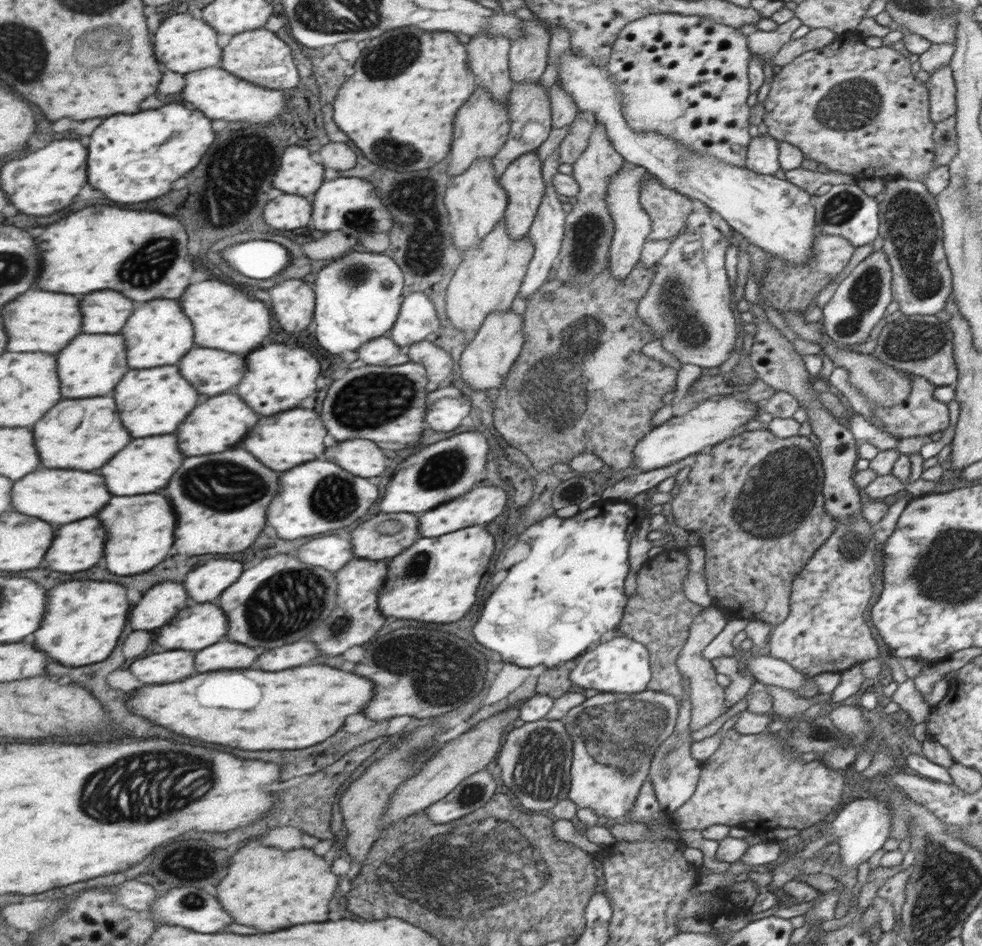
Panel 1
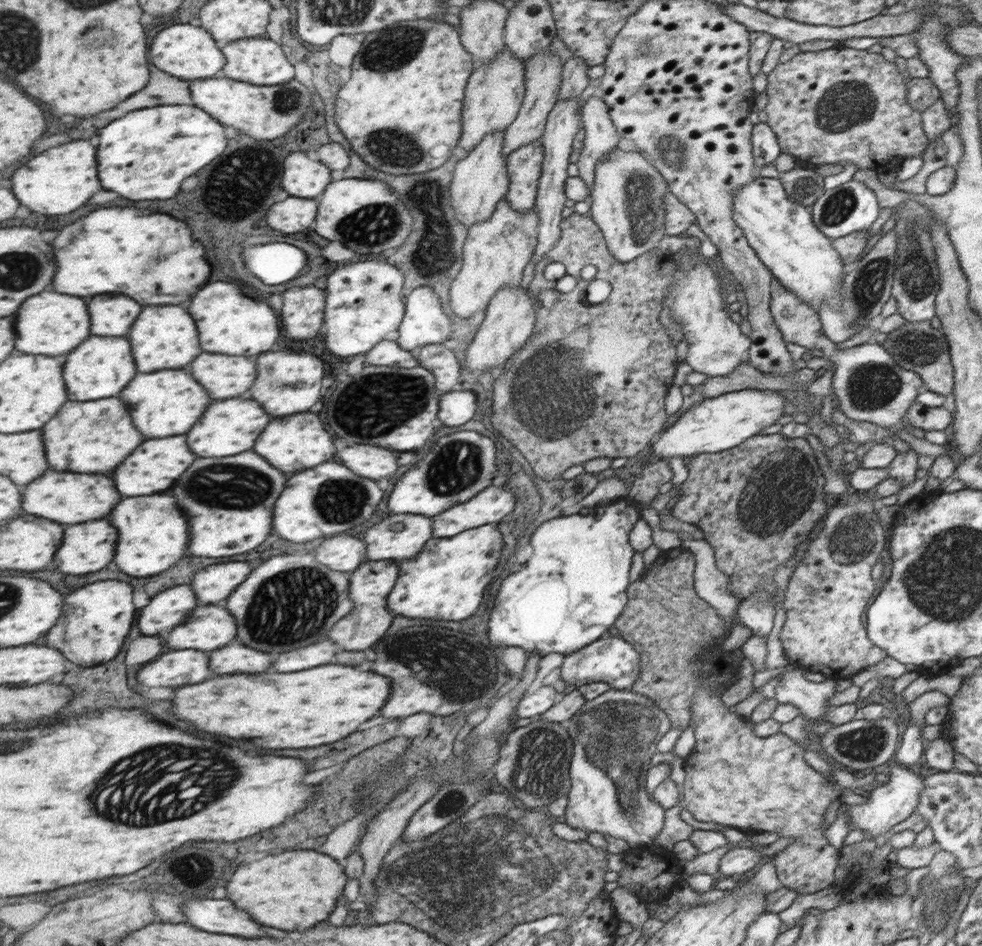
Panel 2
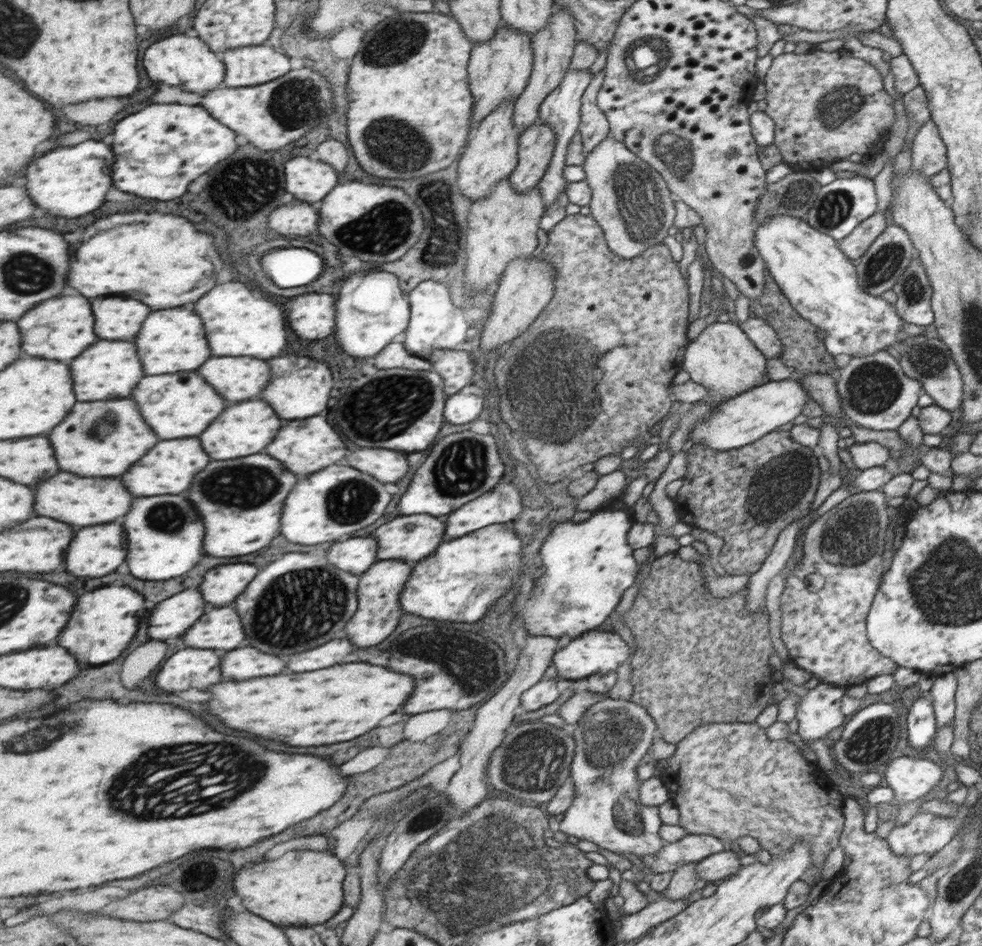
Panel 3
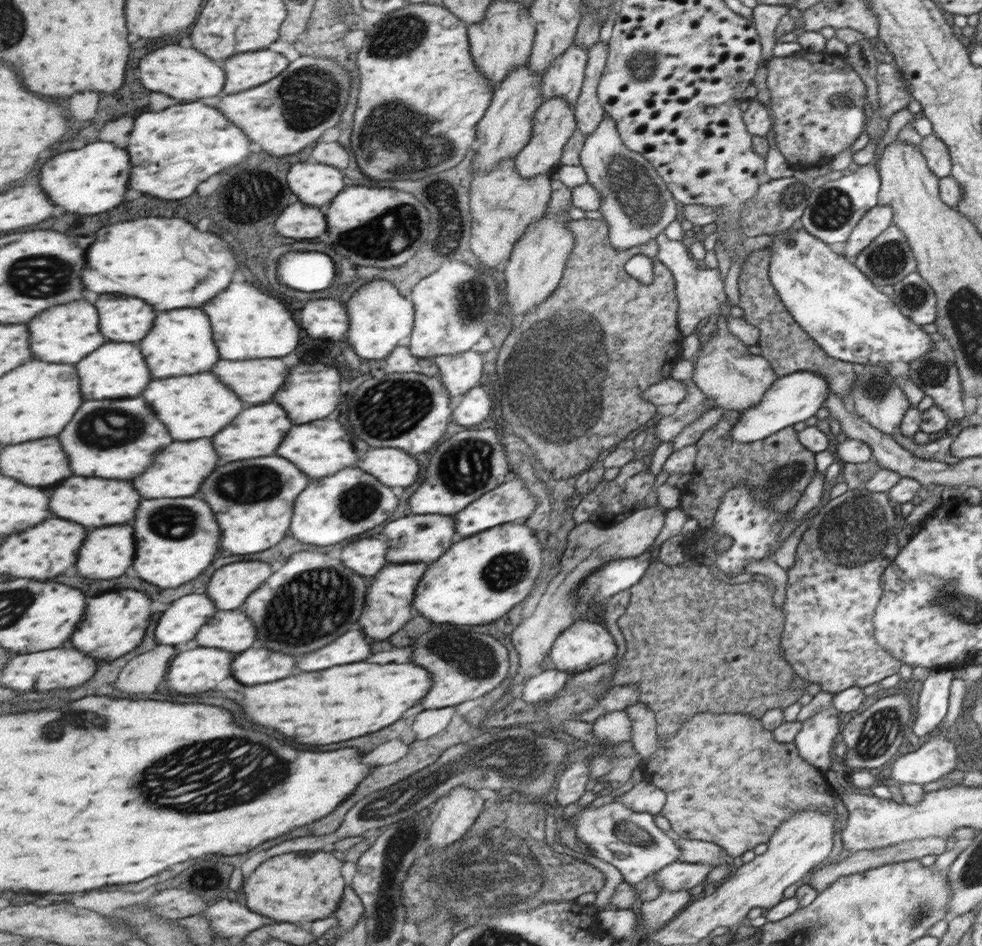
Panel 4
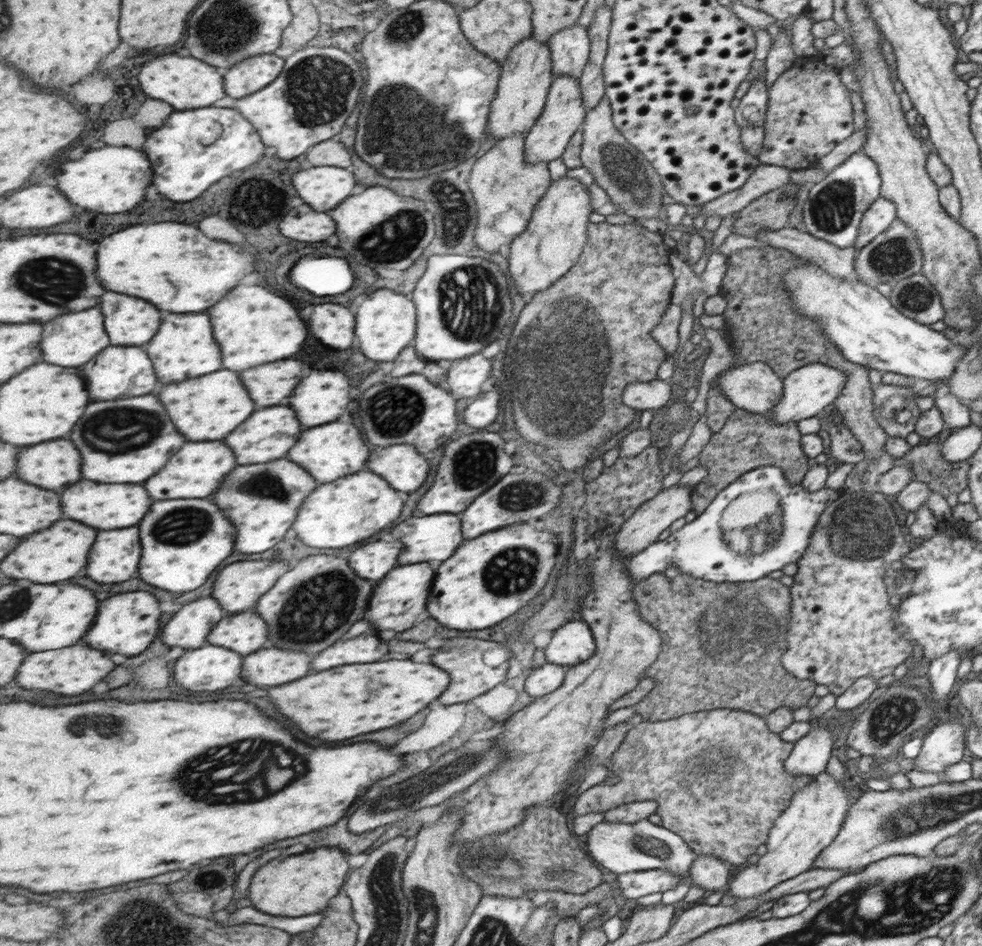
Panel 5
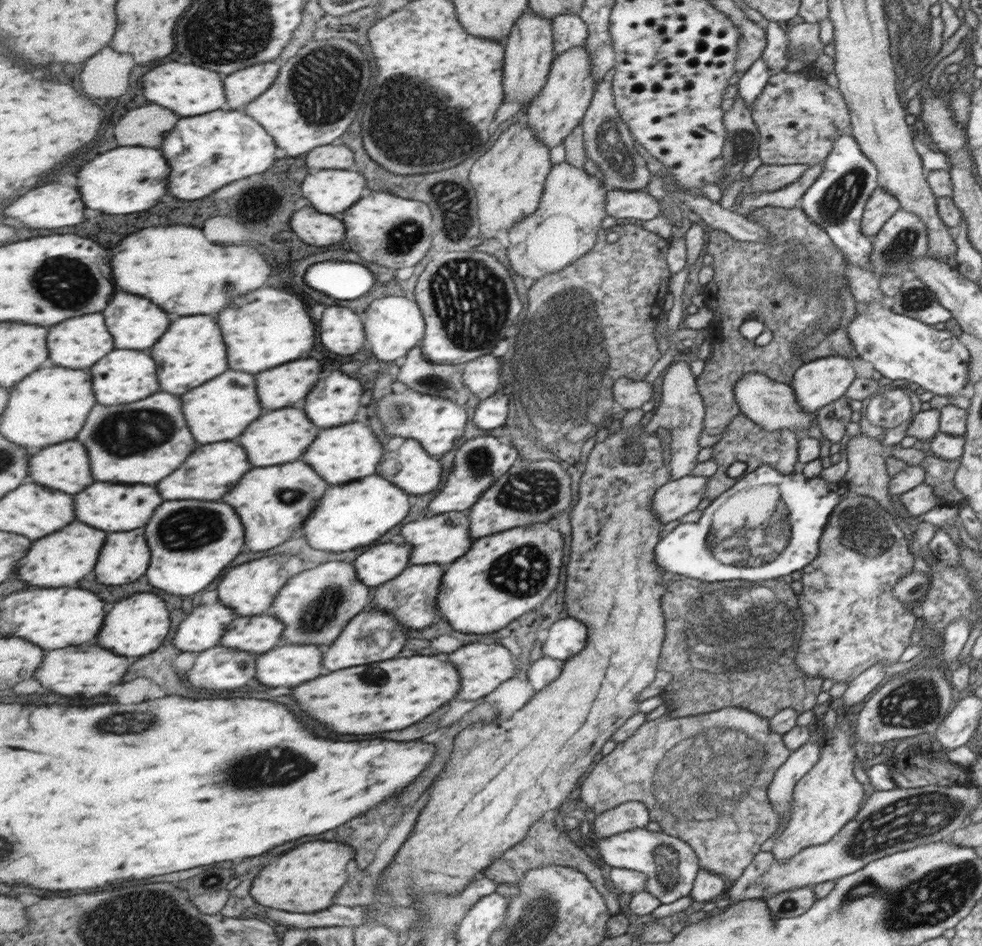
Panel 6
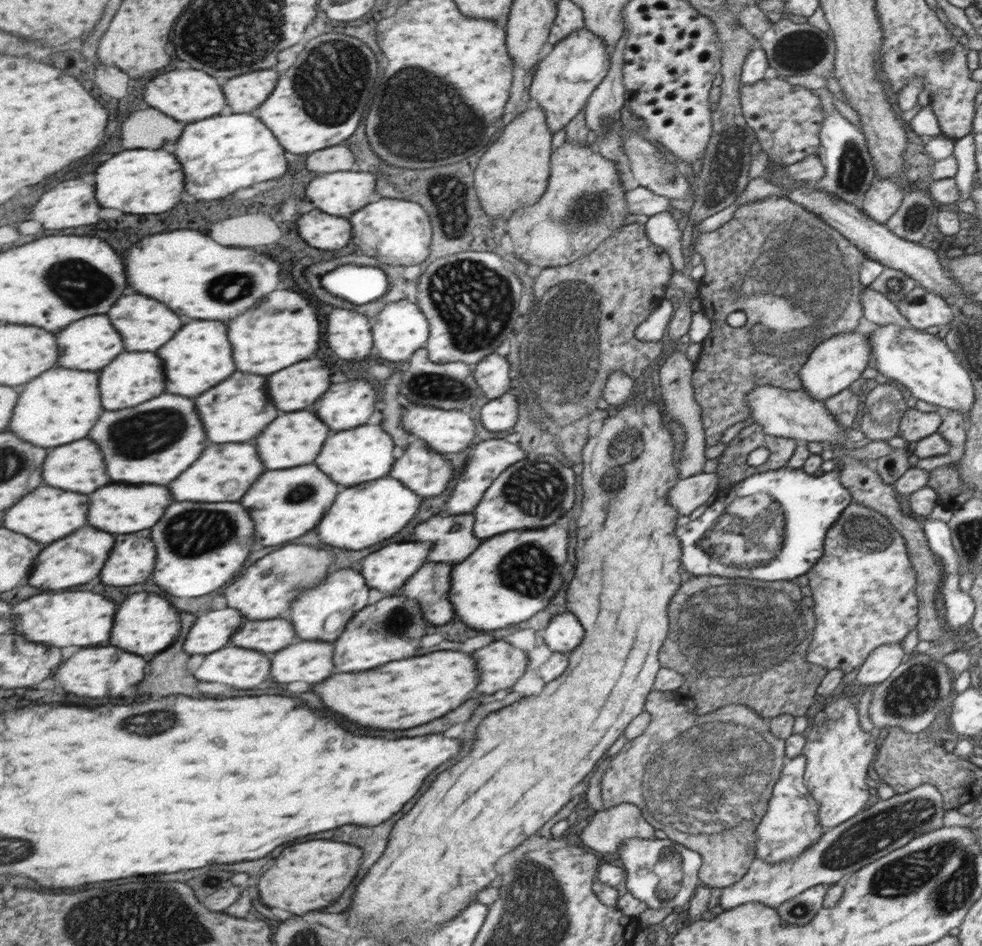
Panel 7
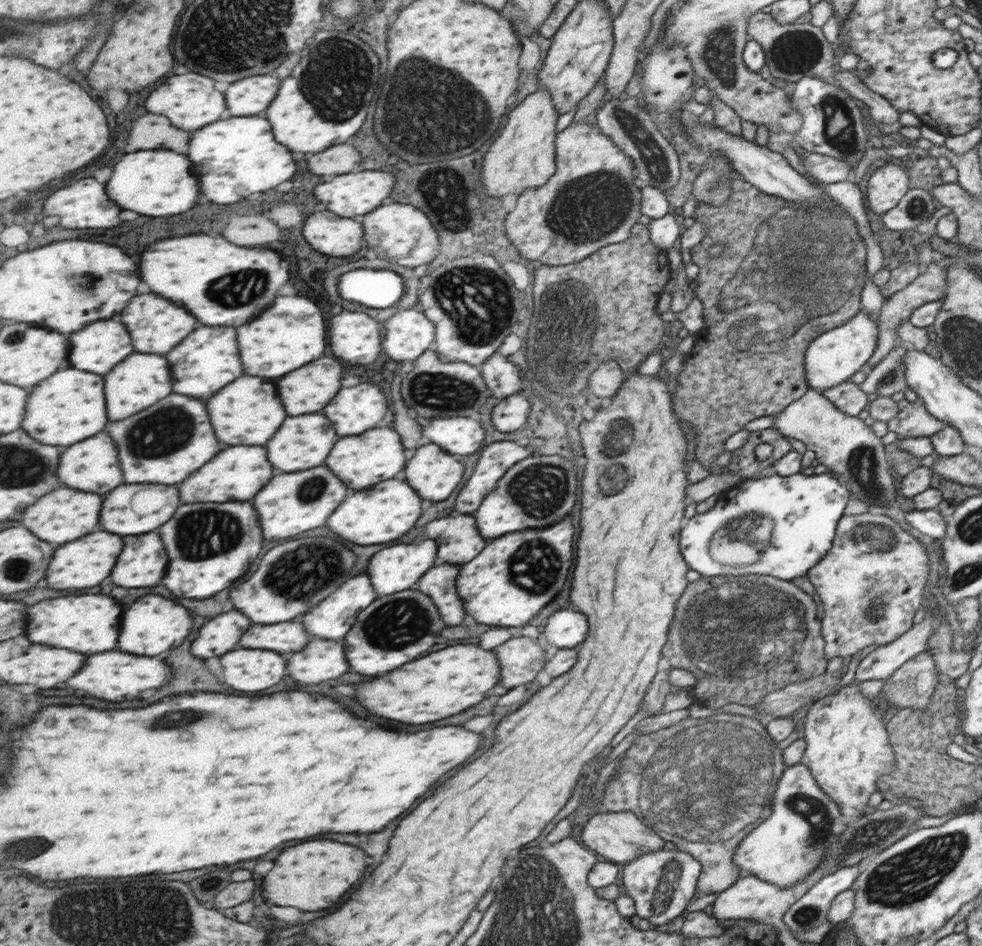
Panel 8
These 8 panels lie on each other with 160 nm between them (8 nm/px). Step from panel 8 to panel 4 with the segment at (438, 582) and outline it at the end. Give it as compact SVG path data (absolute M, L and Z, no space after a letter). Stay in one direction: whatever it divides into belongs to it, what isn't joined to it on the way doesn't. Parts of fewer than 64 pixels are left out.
M389 564L375 578L369 578L371 580L369 596L367 596L369 606L365 606L365 614L361 616L361 622L359 622L365 630L365 634L369 634L371 638L377 638L377 640L387 640L395 632L405 628L405 624L413 616L415 592L417 592L417 586L419 586L425 570L427 570L427 564Z

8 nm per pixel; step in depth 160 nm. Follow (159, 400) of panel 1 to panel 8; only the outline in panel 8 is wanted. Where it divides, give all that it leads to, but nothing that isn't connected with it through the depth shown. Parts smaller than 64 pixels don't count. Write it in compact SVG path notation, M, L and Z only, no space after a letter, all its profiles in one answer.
M241 376L237 382L225 386L225 390L209 398L209 412L213 414L217 436L231 446L265 446L287 418L277 386L255 376Z

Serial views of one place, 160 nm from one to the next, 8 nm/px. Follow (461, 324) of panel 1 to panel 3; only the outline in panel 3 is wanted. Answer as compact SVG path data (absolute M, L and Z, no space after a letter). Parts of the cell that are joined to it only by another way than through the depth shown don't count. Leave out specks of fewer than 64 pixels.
M510 179L499 181L487 198L472 204L469 218L469 238L467 238L467 288L473 294L485 288L491 289L491 282L498 282L504 276L508 264L516 258L529 257L539 246L539 230L546 212L546 204L538 186L531 192L517 194Z

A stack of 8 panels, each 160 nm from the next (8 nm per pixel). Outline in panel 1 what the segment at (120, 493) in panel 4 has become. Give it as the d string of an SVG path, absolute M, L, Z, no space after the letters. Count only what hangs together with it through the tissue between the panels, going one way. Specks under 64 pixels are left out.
M41 468L29 478L21 478L13 488L13 502L17 502L17 512L27 516L37 516L51 524L69 524L89 516L99 514L111 500L105 478L93 472L81 470L49 470Z

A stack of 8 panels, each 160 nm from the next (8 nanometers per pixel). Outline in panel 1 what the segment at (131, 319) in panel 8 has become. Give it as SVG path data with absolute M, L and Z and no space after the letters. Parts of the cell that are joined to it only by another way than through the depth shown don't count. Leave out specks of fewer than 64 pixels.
M115 290L87 294L81 302L85 310L85 332L119 334L135 310L135 302Z

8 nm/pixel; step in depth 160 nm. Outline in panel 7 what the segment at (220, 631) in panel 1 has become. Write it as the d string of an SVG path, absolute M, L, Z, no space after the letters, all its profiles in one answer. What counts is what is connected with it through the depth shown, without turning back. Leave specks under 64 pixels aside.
M275 618L265 622L247 622L233 638L233 646L259 650L259 652L279 652L291 646L295 640L295 626L289 620Z

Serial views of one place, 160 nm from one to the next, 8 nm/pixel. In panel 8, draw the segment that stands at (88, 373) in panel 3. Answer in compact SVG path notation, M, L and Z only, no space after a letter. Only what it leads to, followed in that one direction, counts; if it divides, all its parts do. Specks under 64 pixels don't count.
M133 354L125 362L121 362L121 366L113 370L113 374L107 374L105 380L107 380L105 392L109 398L111 420L125 420L173 394L173 378L171 378L169 362L165 356L159 354Z

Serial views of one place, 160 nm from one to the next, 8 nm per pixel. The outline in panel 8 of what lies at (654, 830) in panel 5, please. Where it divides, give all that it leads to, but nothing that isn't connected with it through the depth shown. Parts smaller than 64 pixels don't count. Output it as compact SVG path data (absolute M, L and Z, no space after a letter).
M663 848L640 854L629 864L623 865L622 881L626 894L634 902L635 915L645 918L656 929L664 929L665 925L683 912L695 894L700 870L699 861L690 854Z

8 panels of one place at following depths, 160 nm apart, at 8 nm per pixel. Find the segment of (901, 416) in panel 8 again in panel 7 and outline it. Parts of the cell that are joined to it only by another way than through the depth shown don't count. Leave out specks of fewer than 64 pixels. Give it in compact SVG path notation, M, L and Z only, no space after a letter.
M907 408L899 416L897 435L910 446L936 432L942 421L941 414L941 411L921 412Z

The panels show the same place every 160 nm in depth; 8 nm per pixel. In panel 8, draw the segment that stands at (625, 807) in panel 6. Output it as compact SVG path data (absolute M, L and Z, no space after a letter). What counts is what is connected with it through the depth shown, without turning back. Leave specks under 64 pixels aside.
M606 812L595 815L577 834L582 843L602 859L618 865L629 864L635 857L652 850L661 850L664 840L647 826L633 812Z

